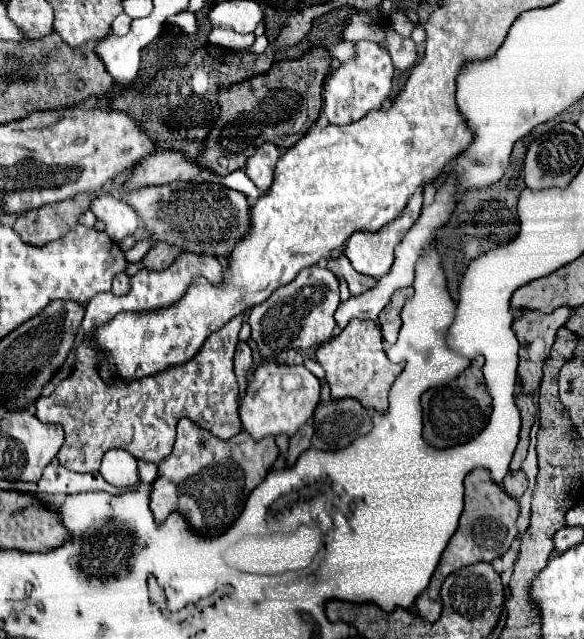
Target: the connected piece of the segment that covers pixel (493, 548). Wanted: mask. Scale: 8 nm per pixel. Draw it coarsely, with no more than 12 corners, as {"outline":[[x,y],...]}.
{"outline":[[475,468],[465,478],[457,534],[417,596],[435,622],[447,574],[503,556],[519,506]]}

